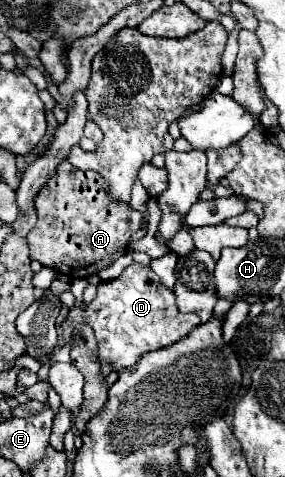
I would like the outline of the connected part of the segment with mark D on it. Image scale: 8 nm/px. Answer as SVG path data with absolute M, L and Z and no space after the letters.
M133 263L117 279L99 283L97 295L87 307L87 323L95 331L99 359L103 371L109 375L111 369L121 371L133 365L137 357L147 351L169 347L187 337L201 319L193 313L181 313L173 299L173 291L159 283L159 277L147 265Z

